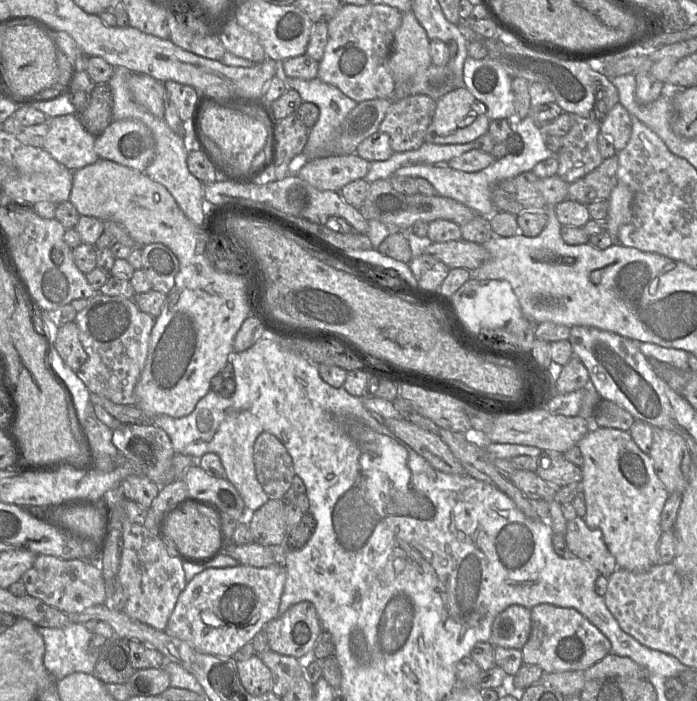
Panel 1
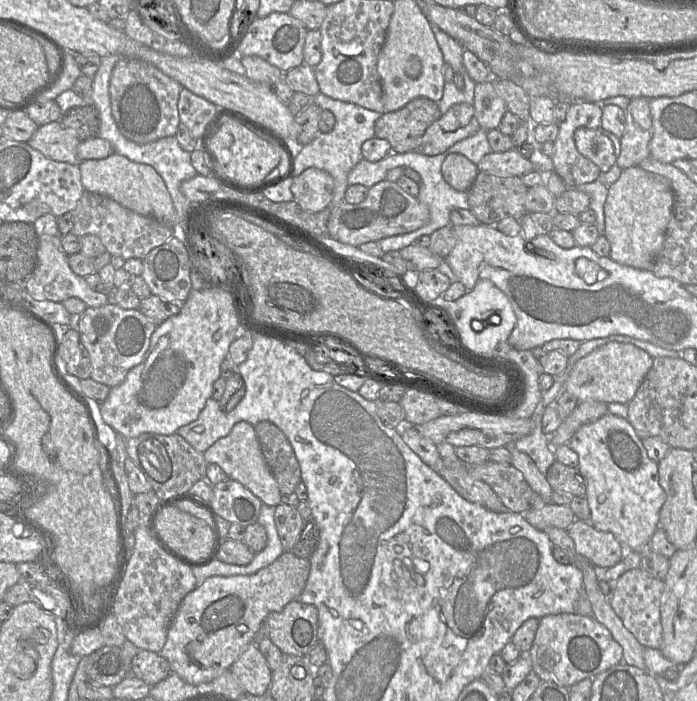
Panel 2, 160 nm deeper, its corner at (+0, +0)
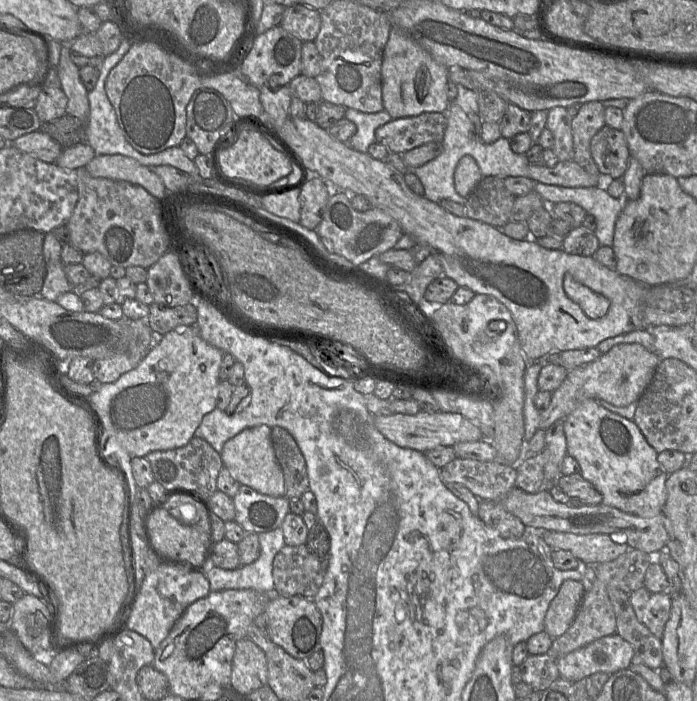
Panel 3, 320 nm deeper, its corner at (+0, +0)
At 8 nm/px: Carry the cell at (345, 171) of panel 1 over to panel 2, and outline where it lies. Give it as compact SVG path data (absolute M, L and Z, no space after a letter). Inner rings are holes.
M308 168L293 178L291 191L299 206L308 212L327 208L333 198L334 181L325 171Z

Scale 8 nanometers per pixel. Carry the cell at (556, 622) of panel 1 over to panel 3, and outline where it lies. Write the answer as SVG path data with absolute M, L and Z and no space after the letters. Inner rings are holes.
M617 633L604 636L558 658L559 679L576 682L597 672L611 675L629 668L633 656L631 644Z

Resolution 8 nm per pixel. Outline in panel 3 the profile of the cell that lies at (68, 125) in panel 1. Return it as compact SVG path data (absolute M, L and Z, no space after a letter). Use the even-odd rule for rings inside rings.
M43 130L24 134L9 142L9 145L46 163L55 163L63 150L62 146Z

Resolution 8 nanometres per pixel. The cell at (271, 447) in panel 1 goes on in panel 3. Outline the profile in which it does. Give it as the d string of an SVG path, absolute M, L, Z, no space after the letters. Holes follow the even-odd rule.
M271 428L271 439L276 458L283 471L285 496L288 499L300 498L309 490L307 466L294 437L285 428Z

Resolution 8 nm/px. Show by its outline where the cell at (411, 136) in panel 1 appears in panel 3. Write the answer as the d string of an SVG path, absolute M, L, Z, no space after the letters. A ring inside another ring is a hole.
M445 112L392 119L376 129L375 142L385 145L390 153L404 154L430 142L441 143L446 125Z

